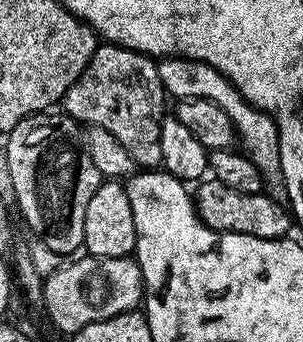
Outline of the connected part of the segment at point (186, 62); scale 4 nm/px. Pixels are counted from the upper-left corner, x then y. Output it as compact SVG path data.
M166 57L157 61L157 70L159 79L170 98L207 99L211 103L223 107L223 111L227 111L227 115L231 119L236 136L245 144L244 152L253 160L255 167L259 167L264 184L266 186L282 184L277 123L270 114L247 103L247 99L243 99L240 91L222 73L215 71L215 67L202 61L192 61L186 57Z

